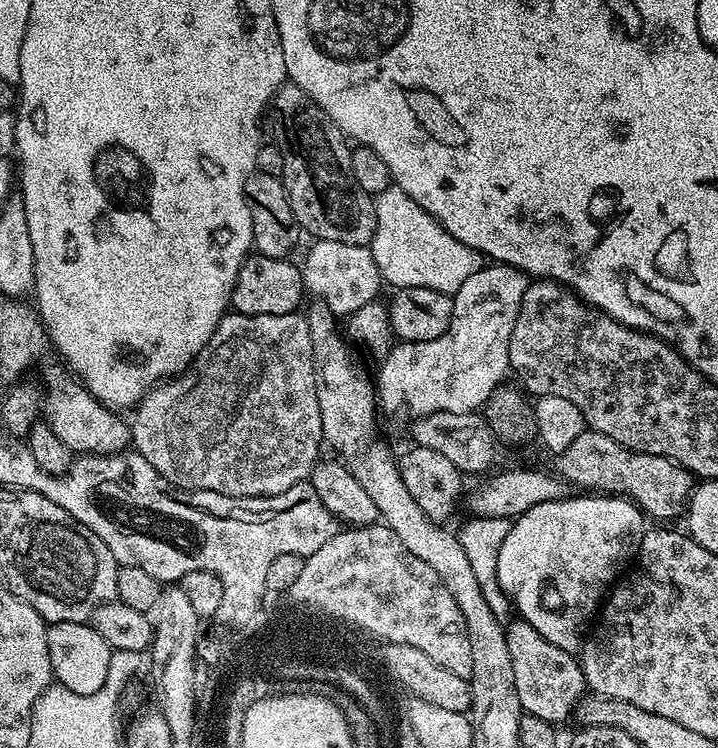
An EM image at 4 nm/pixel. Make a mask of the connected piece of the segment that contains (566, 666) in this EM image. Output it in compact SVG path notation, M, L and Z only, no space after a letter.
M516 618L506 628L506 646L510 646L510 662L514 666L514 690L518 690L518 702L521 709L529 716L537 716L546 722L560 726L567 716L575 713L577 704L586 695L584 675L580 669L579 659L566 650L558 650L554 642L546 642L530 622Z

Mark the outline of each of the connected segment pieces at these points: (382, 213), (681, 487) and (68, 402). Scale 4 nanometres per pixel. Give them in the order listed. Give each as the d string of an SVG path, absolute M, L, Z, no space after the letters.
M398 187L387 188L379 193L374 200L376 206L376 229L372 235L372 257L380 270L380 279L385 285L393 284L393 289L401 288L429 288L454 294L470 274L478 274L482 266L481 253L476 252L470 246L458 242L450 233L441 226L439 220L435 220L410 194L406 194Z
M585 430L582 434L578 434L578 438L574 438L574 442L570 442L570 446L566 446L566 450L559 453L555 457L556 468L561 480L569 485L575 486L580 490L591 490L596 494L611 494L614 496L622 496L632 501L645 517L654 519L656 522L672 522L675 516L683 517L685 515L688 498L694 487L694 477L681 464L674 463L670 458L659 456L658 454L646 454L638 450L630 450L626 446L622 446L618 442L614 442L614 438L606 438L606 434L598 434L591 430Z
M50 368L44 374L46 391L42 396L42 416L50 430L54 430L54 434L62 438L64 445L74 454L109 456L125 451L132 439L129 421L97 402L75 375L60 368Z

